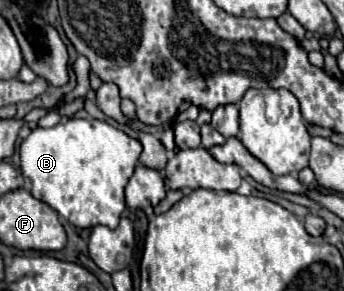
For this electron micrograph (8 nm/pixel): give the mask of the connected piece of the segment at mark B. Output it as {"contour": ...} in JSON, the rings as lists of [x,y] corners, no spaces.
{"contour":[[[66,119],[54,127],[36,127],[20,143],[20,169],[32,183],[32,195],[46,201],[58,215],[68,219],[76,227],[106,225],[114,229],[124,211],[124,187],[134,173],[138,157],[142,153],[140,141],[128,137],[124,131],[108,125],[100,119]]]}

